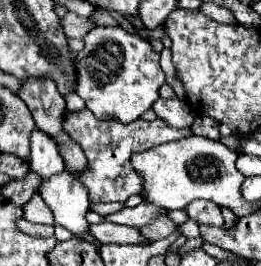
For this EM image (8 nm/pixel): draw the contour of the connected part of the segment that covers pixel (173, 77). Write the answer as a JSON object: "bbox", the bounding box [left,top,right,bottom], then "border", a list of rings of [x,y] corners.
{"bbox":[160,48,186,101],"border":[[[163,48],[160,53],[160,65],[166,76],[166,83],[168,83],[174,90],[176,96],[185,101],[186,95],[184,87],[177,77],[176,70],[172,64],[172,53],[169,48]]]}

